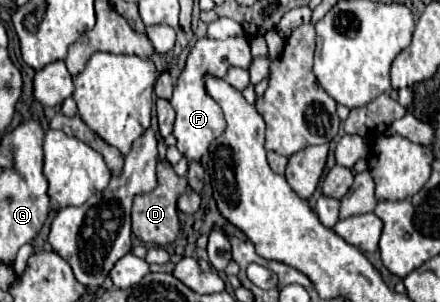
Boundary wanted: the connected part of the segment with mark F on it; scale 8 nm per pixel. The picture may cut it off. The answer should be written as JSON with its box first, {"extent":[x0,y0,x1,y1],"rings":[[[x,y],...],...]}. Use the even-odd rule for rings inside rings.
{"extent":[170,37,252,161],"rings":[[[230,37],[230,39],[224,39],[224,41],[198,39],[196,45],[190,49],[190,55],[186,59],[186,67],[178,75],[178,81],[176,81],[176,87],[174,87],[174,97],[170,99],[172,107],[176,111],[176,121],[174,121],[172,135],[176,137],[178,151],[188,161],[200,161],[202,155],[208,151],[210,143],[214,139],[218,139],[224,133],[224,127],[226,127],[226,121],[224,121],[224,115],[222,115],[220,107],[216,105],[216,101],[204,89],[204,75],[212,73],[216,77],[224,77],[228,65],[248,69],[250,61],[252,61],[252,55],[250,55],[250,45],[248,45],[246,37]]]}

